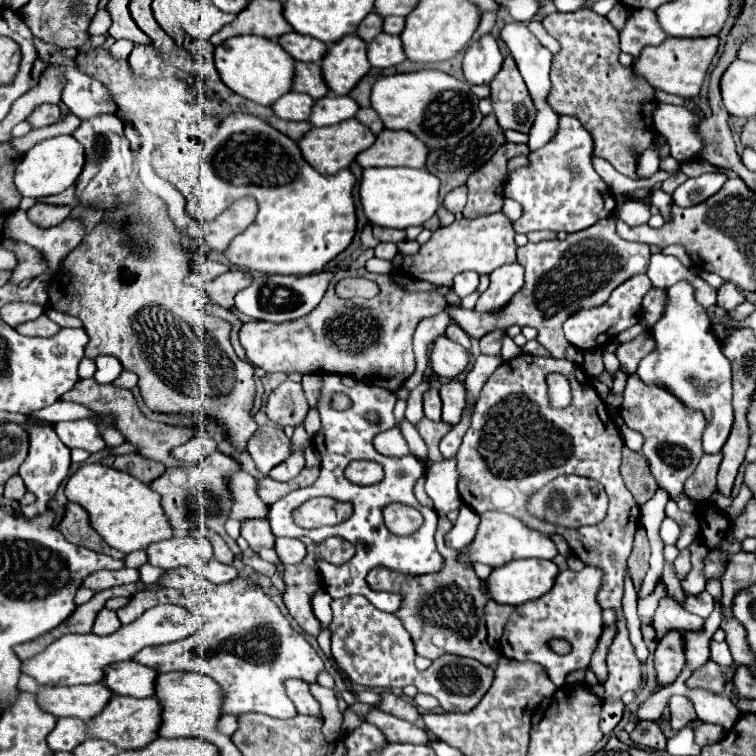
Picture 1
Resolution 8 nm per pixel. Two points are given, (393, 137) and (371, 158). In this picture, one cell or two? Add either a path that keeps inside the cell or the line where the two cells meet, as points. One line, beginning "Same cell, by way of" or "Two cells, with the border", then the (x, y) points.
Same cell, by way of (393, 149), (374, 155)

